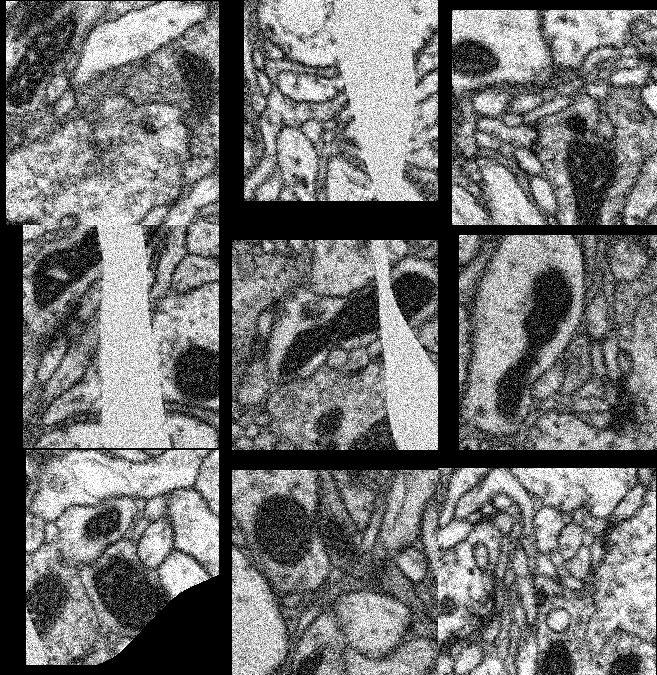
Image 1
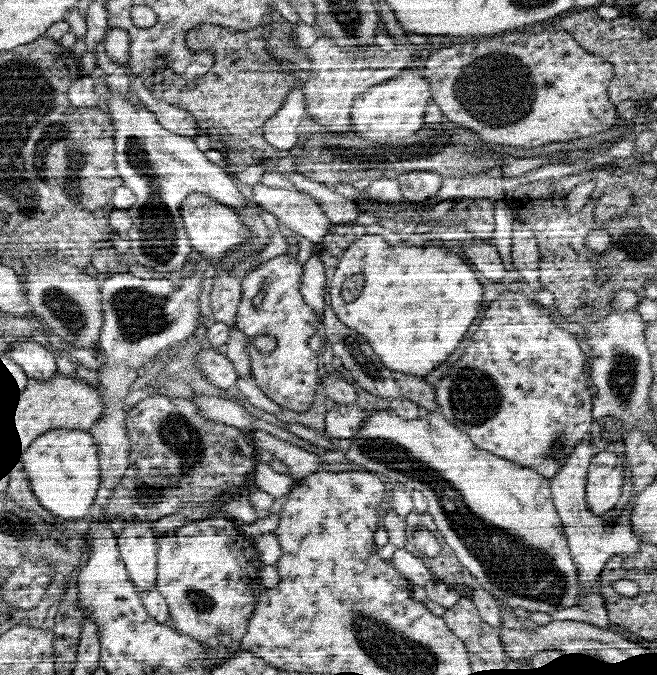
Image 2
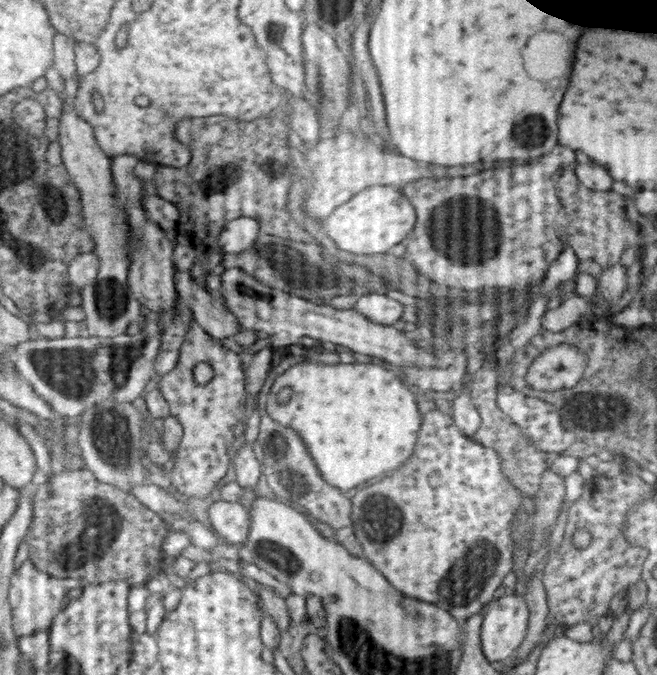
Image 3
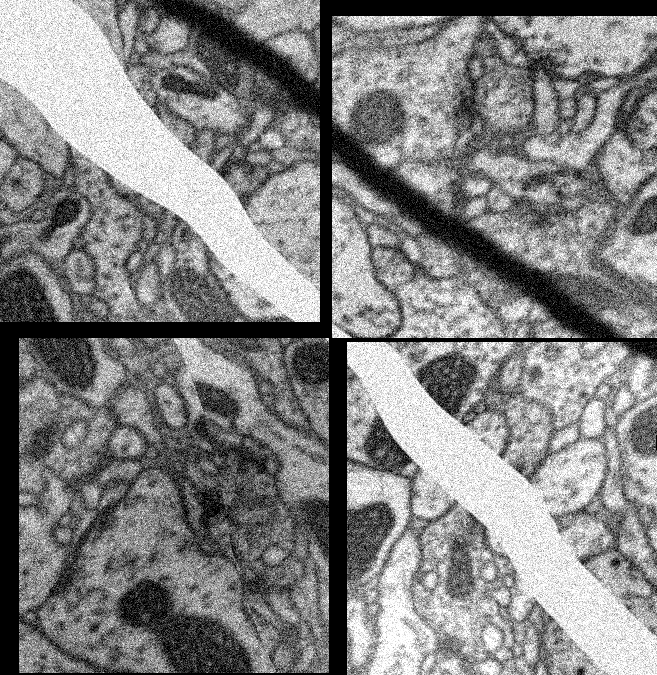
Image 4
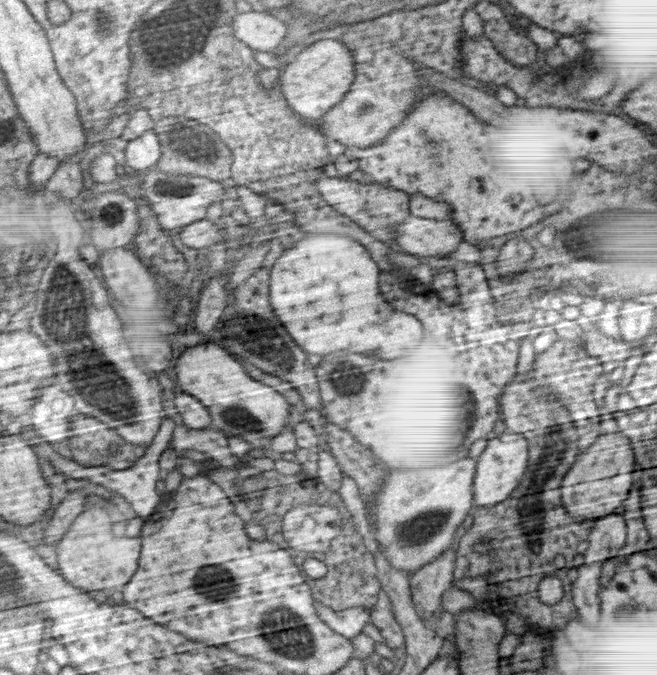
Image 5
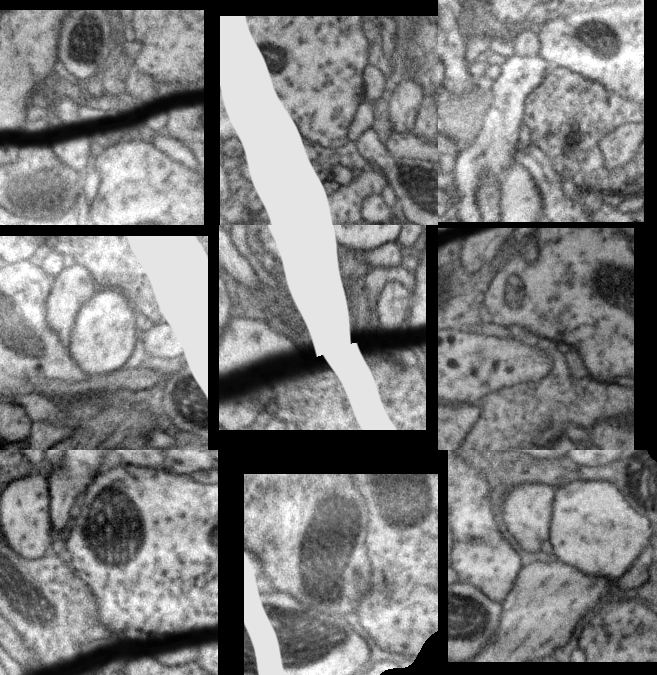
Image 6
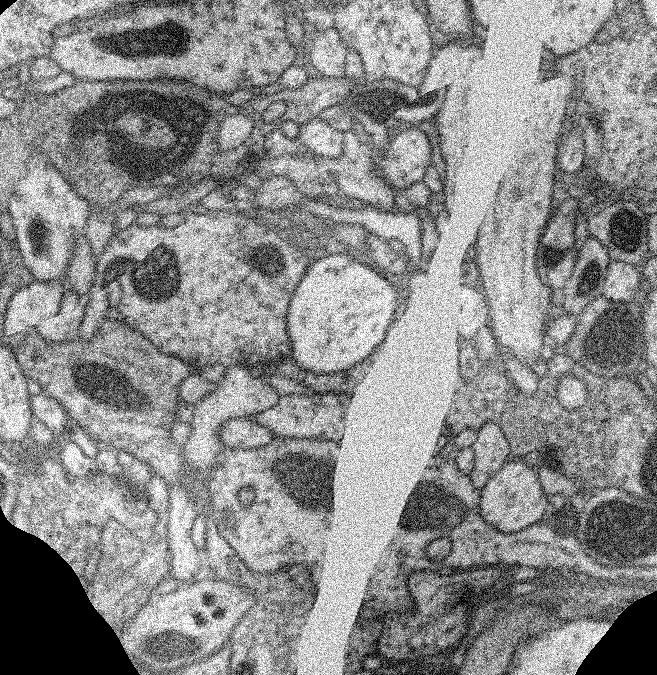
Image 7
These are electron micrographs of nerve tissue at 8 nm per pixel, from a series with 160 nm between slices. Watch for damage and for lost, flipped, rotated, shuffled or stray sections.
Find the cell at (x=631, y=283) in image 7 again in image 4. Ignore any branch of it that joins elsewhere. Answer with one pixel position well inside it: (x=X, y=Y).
(x=171, y=35)

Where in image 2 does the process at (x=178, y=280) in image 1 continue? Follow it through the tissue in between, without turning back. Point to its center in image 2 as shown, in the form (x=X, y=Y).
(x=591, y=542)

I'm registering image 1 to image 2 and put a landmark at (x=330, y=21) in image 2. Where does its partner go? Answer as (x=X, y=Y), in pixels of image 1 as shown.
(x=70, y=12)

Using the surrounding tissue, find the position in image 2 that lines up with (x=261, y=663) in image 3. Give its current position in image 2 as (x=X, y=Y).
(x=377, y=553)

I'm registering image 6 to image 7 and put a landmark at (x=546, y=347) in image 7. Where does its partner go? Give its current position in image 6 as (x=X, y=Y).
(x=416, y=366)

